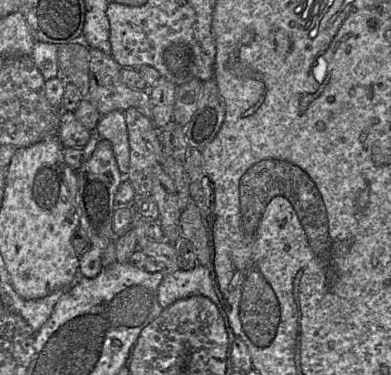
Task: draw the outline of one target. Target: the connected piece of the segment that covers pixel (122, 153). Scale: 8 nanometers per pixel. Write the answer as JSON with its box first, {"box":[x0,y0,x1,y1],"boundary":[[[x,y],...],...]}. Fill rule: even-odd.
{"box":[95,110,130,177],"boundary":[[[114,110],[102,115],[95,131],[99,139],[108,140],[122,177],[127,176],[130,163],[130,146],[126,118],[123,111]]]}

